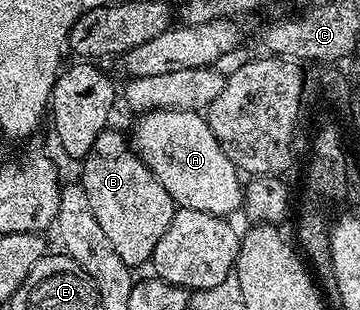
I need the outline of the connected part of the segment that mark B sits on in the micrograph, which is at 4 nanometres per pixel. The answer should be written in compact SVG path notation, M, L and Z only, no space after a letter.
M115 128L101 132L82 161L79 183L90 199L94 217L98 219L102 232L106 232L114 252L118 252L122 264L137 268L143 262L144 265L151 263L154 248L170 227L171 218L178 209L170 192L158 184L150 168L146 168L132 149L129 139L125 135L123 138Z

